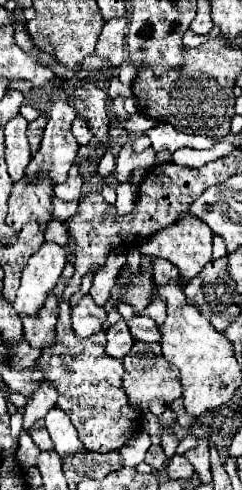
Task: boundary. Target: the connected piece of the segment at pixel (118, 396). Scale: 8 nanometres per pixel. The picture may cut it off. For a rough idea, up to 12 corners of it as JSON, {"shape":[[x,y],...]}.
{"shape":[[61,300],[39,368],[85,448],[119,450],[139,428],[106,330],[81,340]]}

